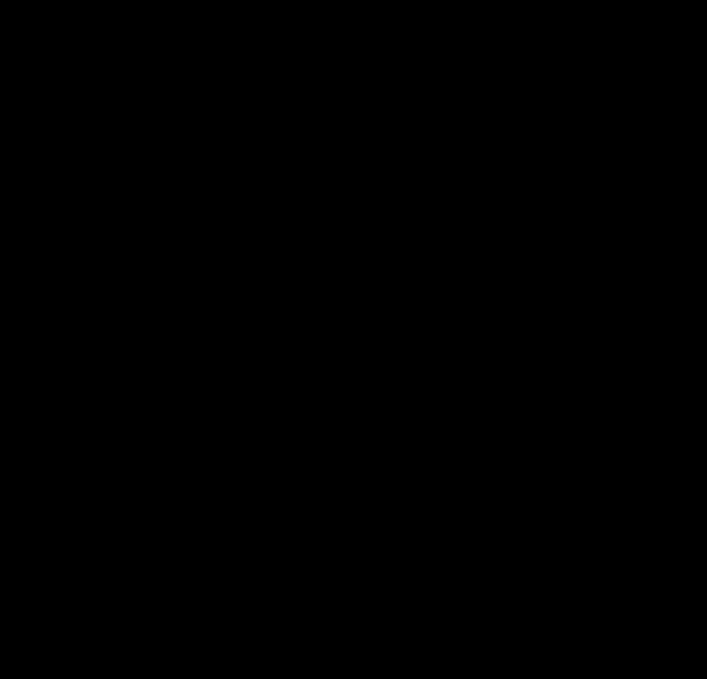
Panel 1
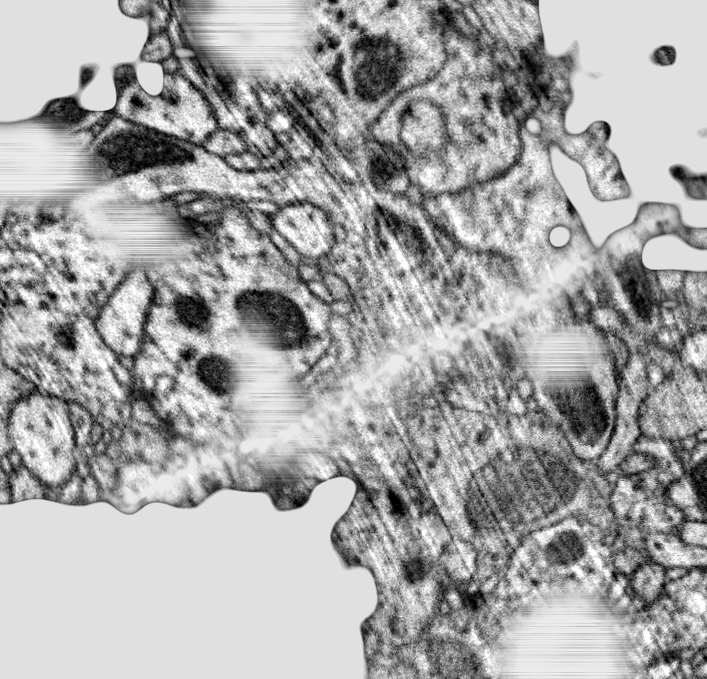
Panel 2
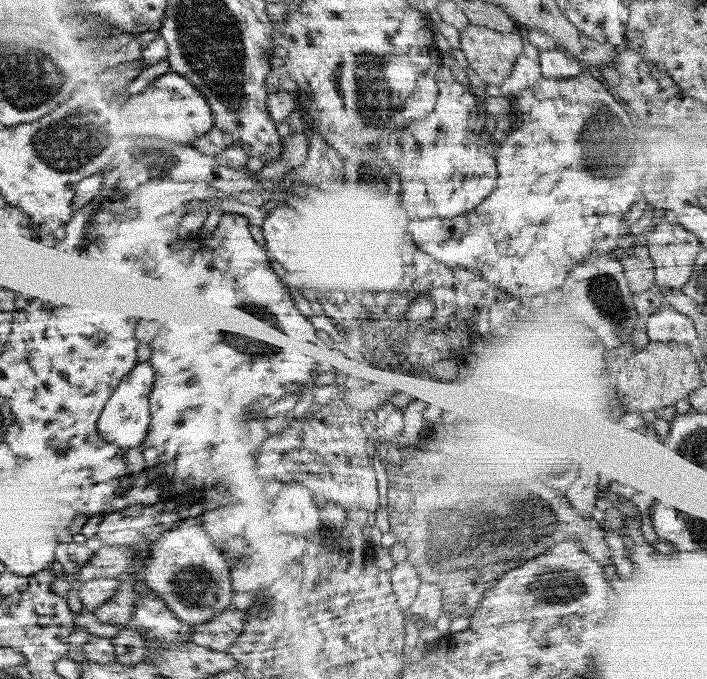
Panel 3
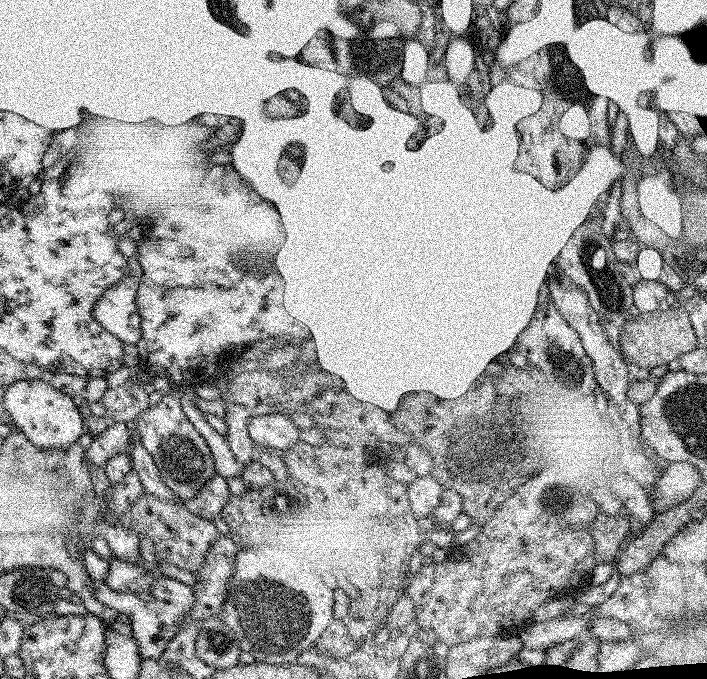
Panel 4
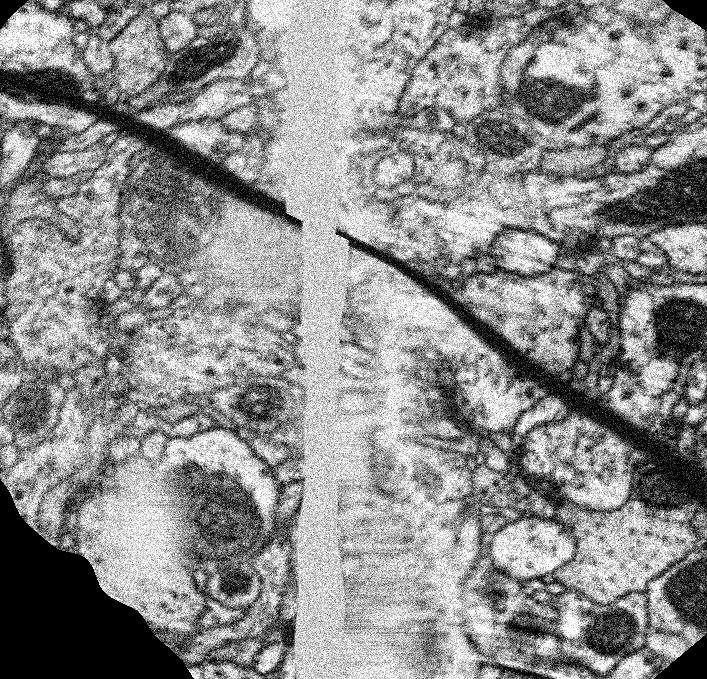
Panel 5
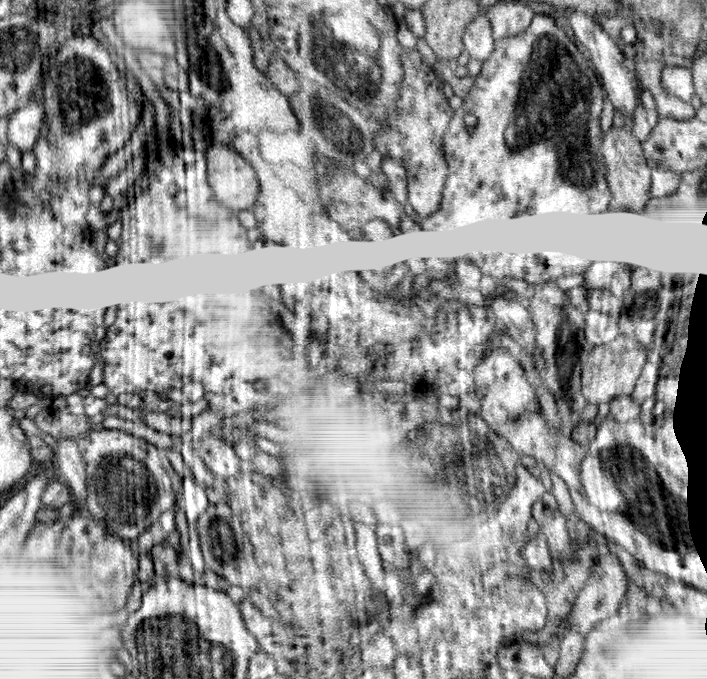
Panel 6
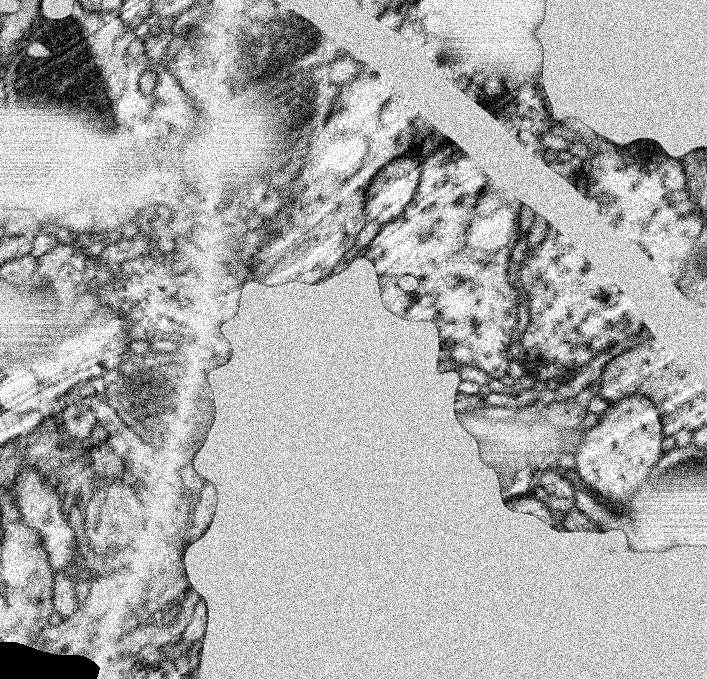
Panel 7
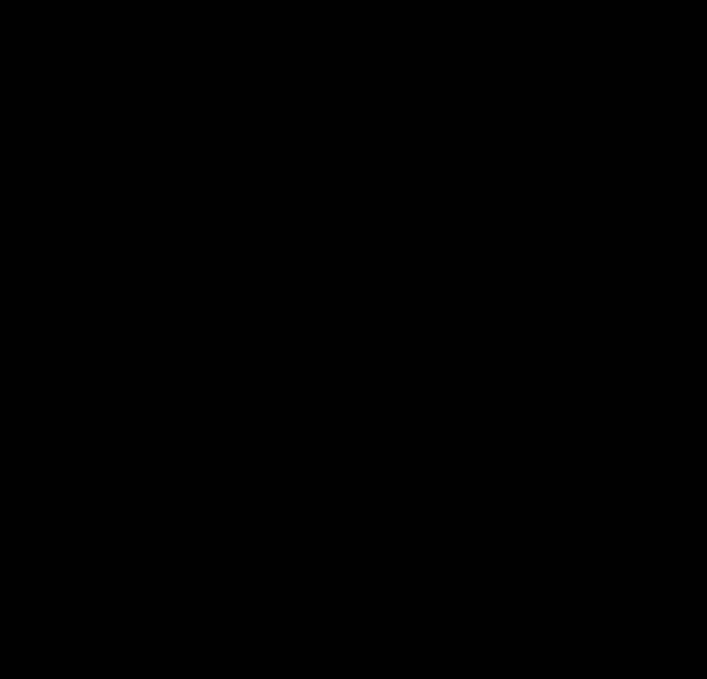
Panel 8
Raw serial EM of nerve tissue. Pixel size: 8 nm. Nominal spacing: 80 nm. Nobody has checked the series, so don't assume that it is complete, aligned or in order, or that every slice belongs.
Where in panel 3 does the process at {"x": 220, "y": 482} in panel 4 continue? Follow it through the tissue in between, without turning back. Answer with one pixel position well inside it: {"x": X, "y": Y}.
{"x": 216, "y": 637}

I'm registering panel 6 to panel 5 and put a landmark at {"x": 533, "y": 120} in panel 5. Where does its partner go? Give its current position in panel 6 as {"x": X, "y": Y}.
{"x": 328, "y": 83}

